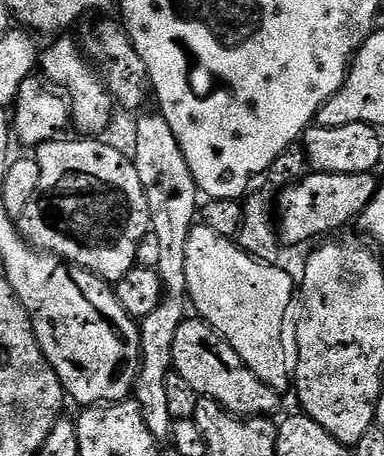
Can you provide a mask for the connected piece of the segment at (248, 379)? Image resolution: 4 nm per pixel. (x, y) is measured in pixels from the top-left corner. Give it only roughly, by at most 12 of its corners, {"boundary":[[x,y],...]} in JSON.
{"boundary":[[199,317],[178,325],[172,371],[232,415],[281,396]]}

